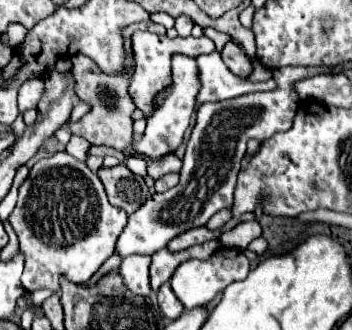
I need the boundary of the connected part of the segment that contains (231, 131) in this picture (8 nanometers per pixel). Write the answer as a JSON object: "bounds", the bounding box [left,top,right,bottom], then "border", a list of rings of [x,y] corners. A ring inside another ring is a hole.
{"bounds":[116,67,328,257],"border":[[[282,67],[274,71],[278,83],[276,91],[252,93],[230,101],[200,105],[196,127],[192,131],[186,155],[182,159],[184,165],[180,171],[180,183],[166,193],[152,195],[136,213],[128,217],[128,225],[122,231],[116,245],[120,257],[136,253],[154,255],[158,249],[166,247],[168,241],[172,241],[176,235],[206,225],[208,219],[220,207],[230,205],[236,175],[240,171],[240,161],[242,153],[246,153],[248,139],[264,141],[278,131],[288,131],[288,127],[292,127],[292,119],[300,103],[294,91],[294,83],[298,79],[326,71],[328,67]]]}

